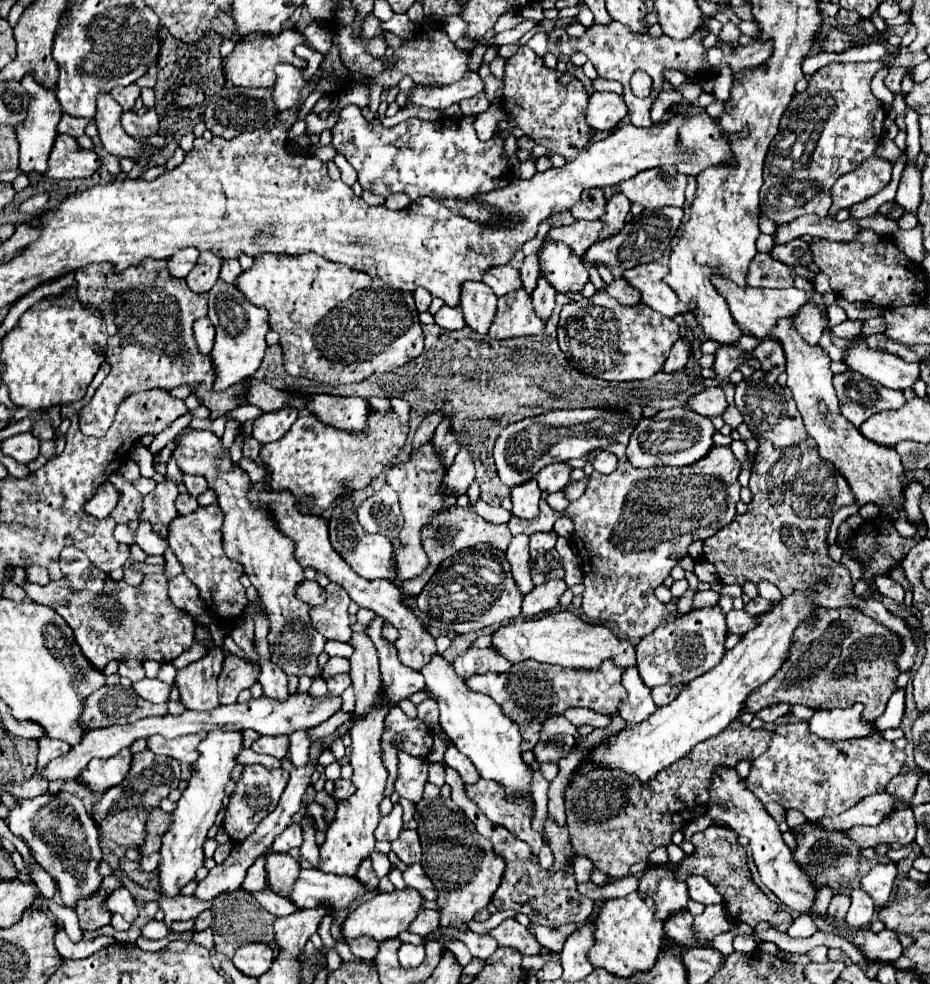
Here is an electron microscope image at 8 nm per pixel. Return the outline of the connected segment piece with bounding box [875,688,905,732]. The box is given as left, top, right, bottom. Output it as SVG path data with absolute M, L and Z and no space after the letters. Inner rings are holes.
M901 688L893 692L893 696L887 702L887 710L879 720L876 720L877 732L885 732L887 728L899 728L903 716L905 716L905 690Z

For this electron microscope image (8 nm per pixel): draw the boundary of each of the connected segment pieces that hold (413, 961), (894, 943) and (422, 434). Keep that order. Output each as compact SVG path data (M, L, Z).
M401 944L399 948L399 962L403 968L417 968L425 960L425 946L413 946L413 944Z
M863 928L855 934L851 934L855 944L859 944L865 952L867 958L877 960L877 962L893 962L895 958L901 956L901 942L895 932L891 930L881 930L879 934Z
M435 412L435 414L429 414L429 416L421 422L421 426L419 426L417 432L415 432L413 444L411 444L413 450L419 450L421 444L425 444L425 442L429 442L429 440L433 438L433 430L439 426L441 418L443 418L443 414L441 414L441 412Z

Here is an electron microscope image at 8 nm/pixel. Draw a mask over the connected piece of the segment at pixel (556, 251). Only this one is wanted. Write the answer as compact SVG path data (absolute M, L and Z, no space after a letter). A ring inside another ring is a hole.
M549 244L539 256L541 274L555 286L559 294L581 292L589 282L587 268L565 244Z

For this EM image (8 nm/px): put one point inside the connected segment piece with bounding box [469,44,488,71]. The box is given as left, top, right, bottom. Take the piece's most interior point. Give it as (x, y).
(478, 52)

